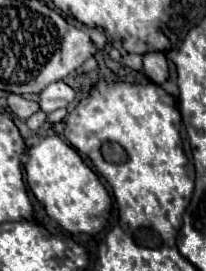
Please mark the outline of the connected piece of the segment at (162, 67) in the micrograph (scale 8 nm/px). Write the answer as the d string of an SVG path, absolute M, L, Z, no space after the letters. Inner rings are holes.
M148 53L146 57L146 73L154 83L162 83L168 77L168 65L164 53Z

